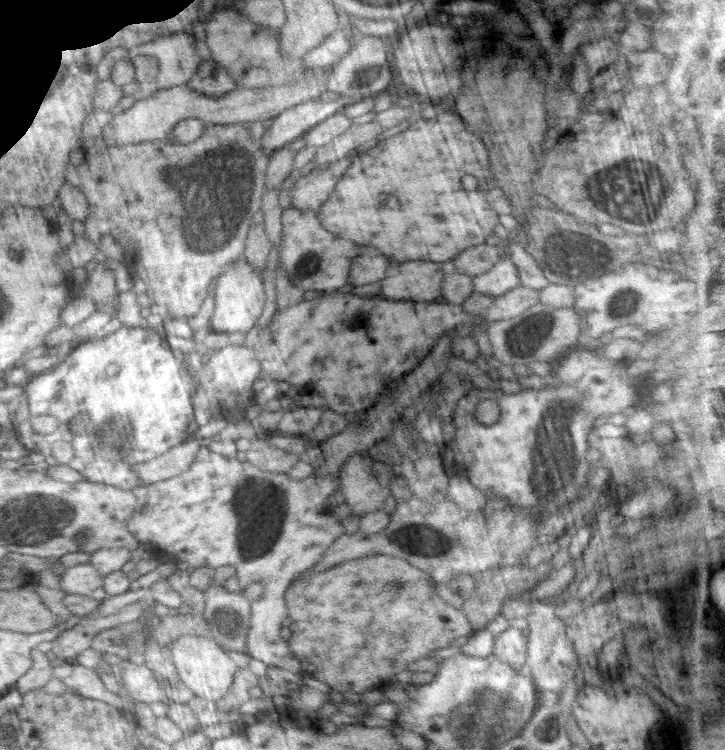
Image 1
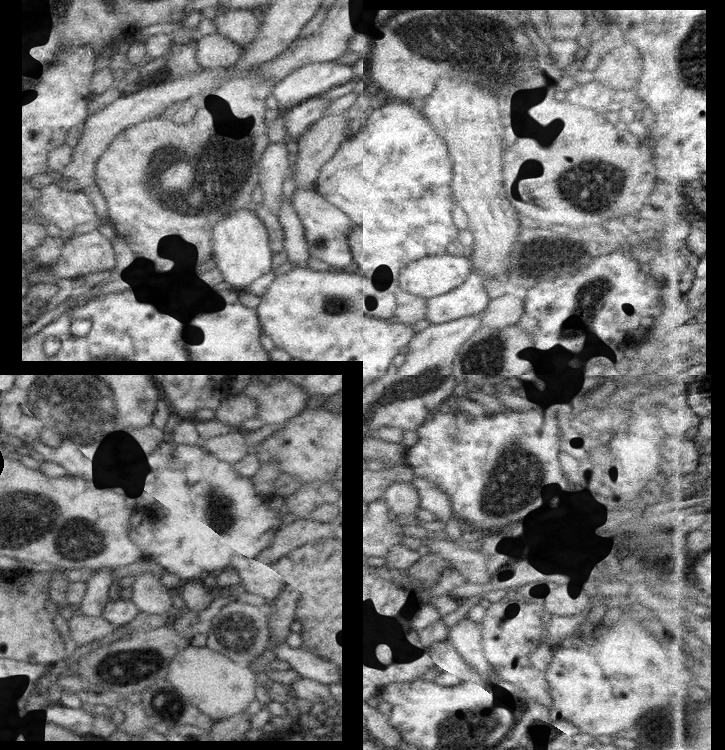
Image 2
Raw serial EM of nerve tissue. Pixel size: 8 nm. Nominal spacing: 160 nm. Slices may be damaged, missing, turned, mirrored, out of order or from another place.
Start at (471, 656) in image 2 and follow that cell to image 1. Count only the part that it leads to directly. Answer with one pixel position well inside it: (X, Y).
(512, 648)

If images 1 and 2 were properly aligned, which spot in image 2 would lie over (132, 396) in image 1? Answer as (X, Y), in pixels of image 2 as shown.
(128, 356)

